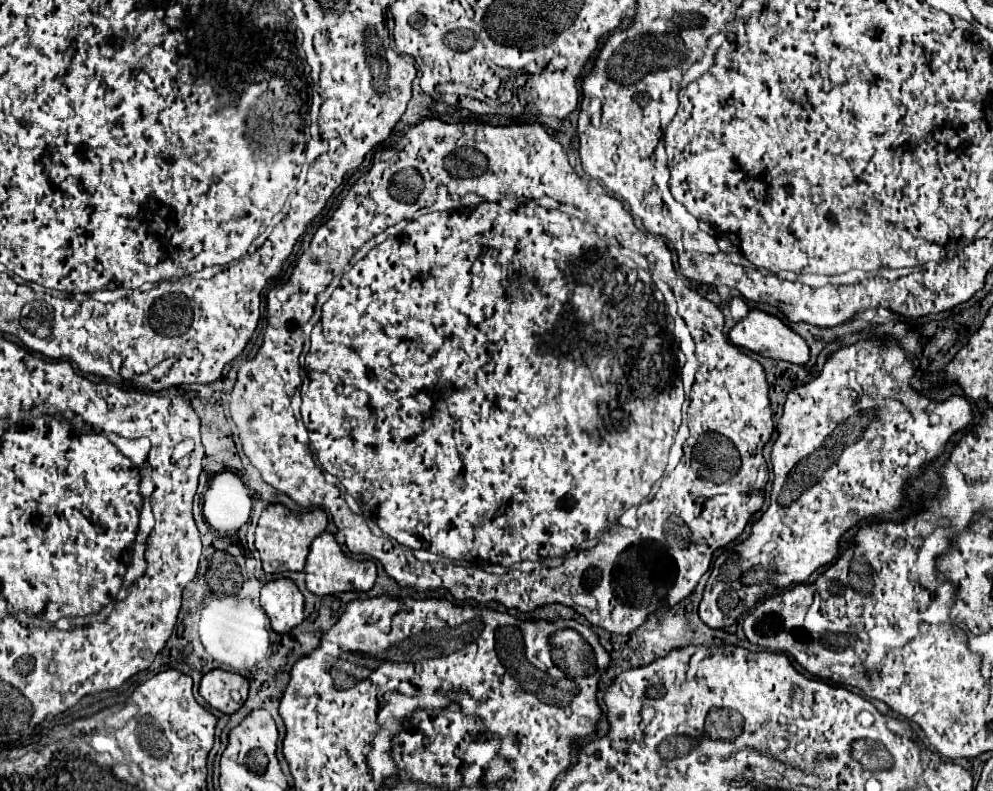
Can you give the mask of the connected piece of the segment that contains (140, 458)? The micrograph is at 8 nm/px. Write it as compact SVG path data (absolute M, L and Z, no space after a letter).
M108 434L108 438L126 458L130 458L130 462L134 466L142 466L146 462L146 456L148 456L148 450L150 450L148 438L128 440L128 438L122 438L122 436L116 436L116 434Z

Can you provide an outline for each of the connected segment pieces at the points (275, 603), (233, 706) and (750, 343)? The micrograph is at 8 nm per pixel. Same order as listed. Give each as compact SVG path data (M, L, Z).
M290 578L266 582L262 586L260 604L270 618L274 632L290 632L304 618L304 596Z
M220 668L206 672L200 682L202 698L222 714L234 714L240 708L240 702L234 702L230 696L232 690L248 694L248 682L240 674L232 674Z
M752 308L750 314L736 322L736 326L730 330L730 342L734 346L742 346L750 352L756 352L760 356L768 356L768 358L776 358L776 360L786 360L792 364L806 364L808 362L808 344L802 336L798 336L792 328L788 328L778 316L772 316L768 312L762 312L758 308Z

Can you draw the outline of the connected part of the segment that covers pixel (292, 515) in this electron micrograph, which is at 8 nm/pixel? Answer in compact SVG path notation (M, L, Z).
M270 504L264 508L258 526L256 526L256 548L260 552L260 560L264 572L300 572L304 570L306 556L312 540L326 530L328 516L322 508L308 512L292 512L284 504Z

